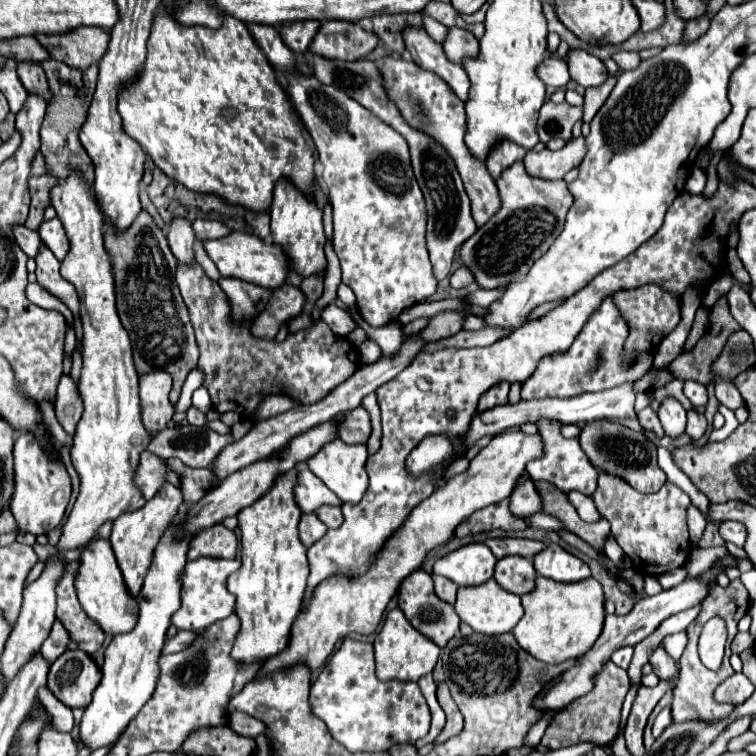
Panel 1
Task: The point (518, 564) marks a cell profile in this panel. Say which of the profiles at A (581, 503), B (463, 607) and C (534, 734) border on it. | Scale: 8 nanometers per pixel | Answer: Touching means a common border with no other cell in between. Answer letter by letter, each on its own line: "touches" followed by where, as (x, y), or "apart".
A: apart
B: touches (505, 589)
C: apart

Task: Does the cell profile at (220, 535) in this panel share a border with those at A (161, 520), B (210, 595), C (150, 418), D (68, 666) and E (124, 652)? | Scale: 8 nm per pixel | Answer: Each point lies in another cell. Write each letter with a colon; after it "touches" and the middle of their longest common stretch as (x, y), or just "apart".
A: apart
B: touches (212, 557)
C: apart
D: apart
E: touches (188, 549)

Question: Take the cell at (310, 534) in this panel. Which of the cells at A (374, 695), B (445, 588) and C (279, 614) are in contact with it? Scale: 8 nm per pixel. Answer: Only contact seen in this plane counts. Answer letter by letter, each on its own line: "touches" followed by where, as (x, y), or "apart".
A: apart
B: apart
C: touches (298, 533)

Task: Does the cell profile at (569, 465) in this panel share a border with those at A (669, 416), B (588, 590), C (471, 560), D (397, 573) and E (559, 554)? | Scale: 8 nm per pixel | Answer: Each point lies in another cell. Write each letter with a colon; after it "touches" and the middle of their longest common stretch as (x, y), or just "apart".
A: apart
B: apart
C: apart
D: touches (542, 450)
E: apart

